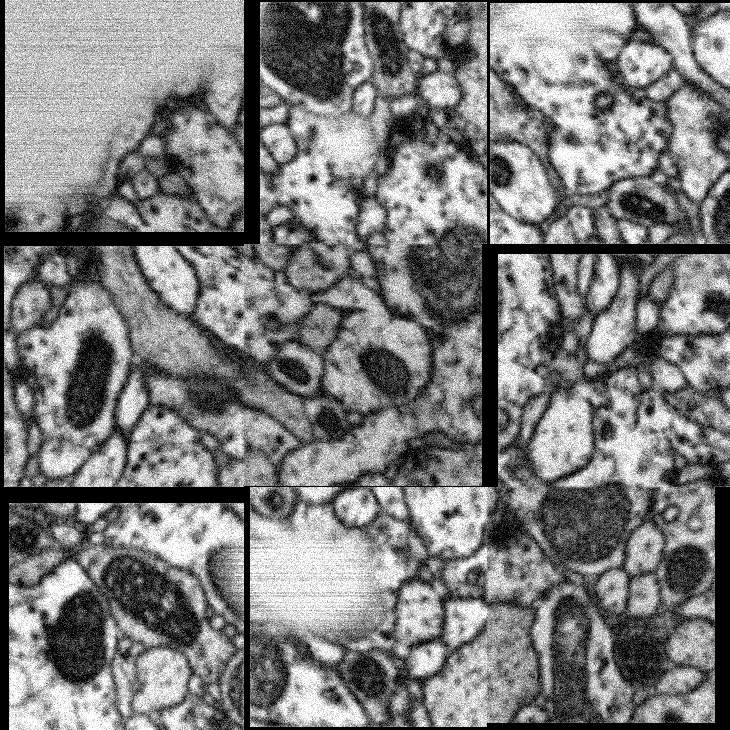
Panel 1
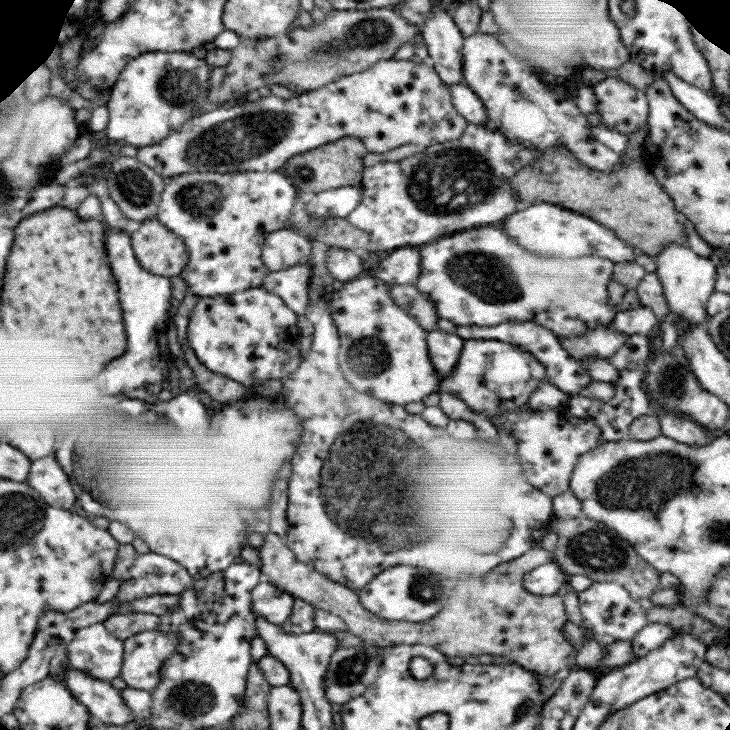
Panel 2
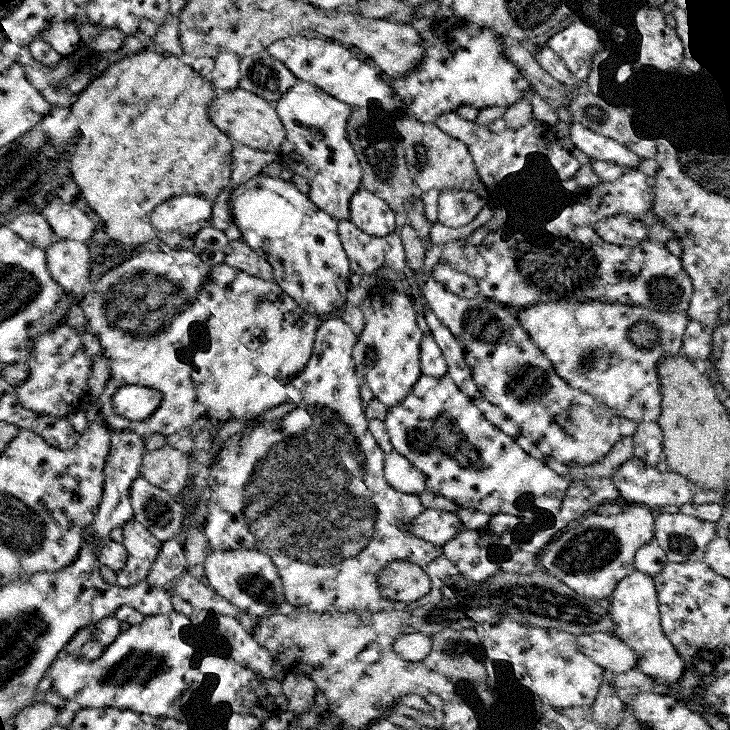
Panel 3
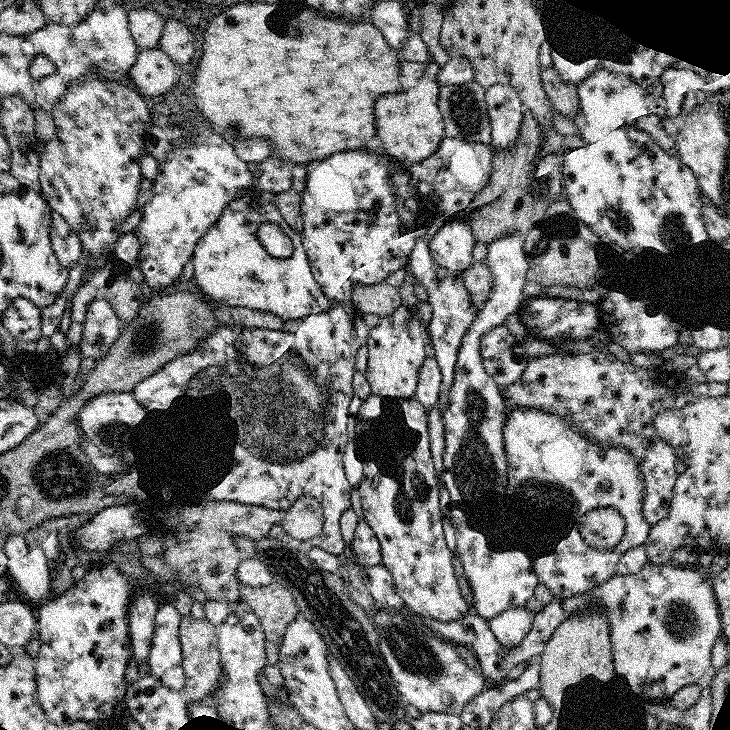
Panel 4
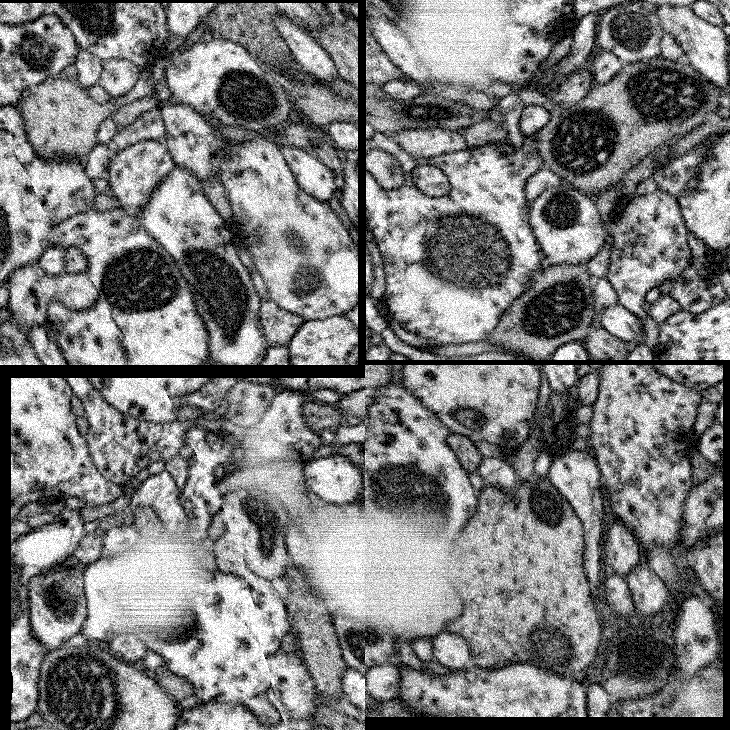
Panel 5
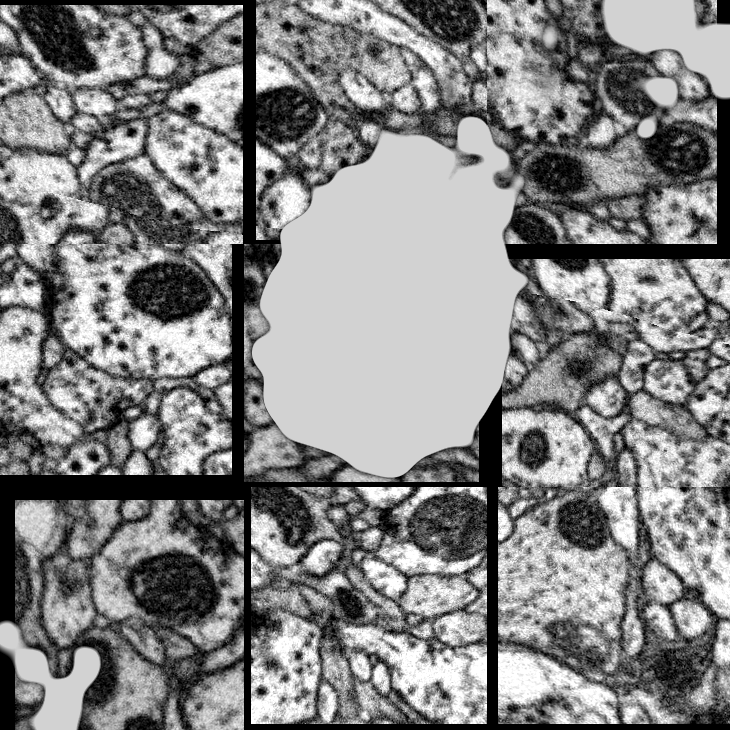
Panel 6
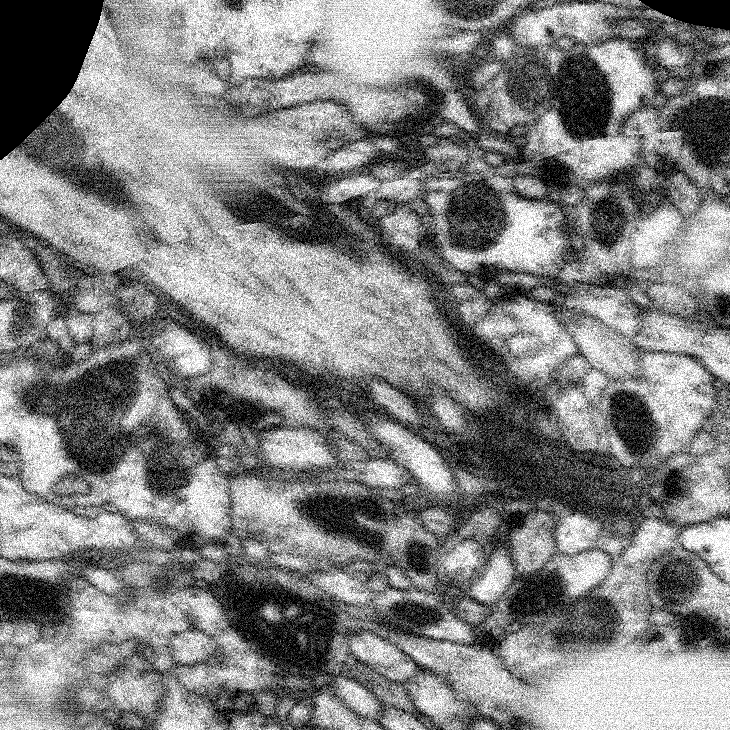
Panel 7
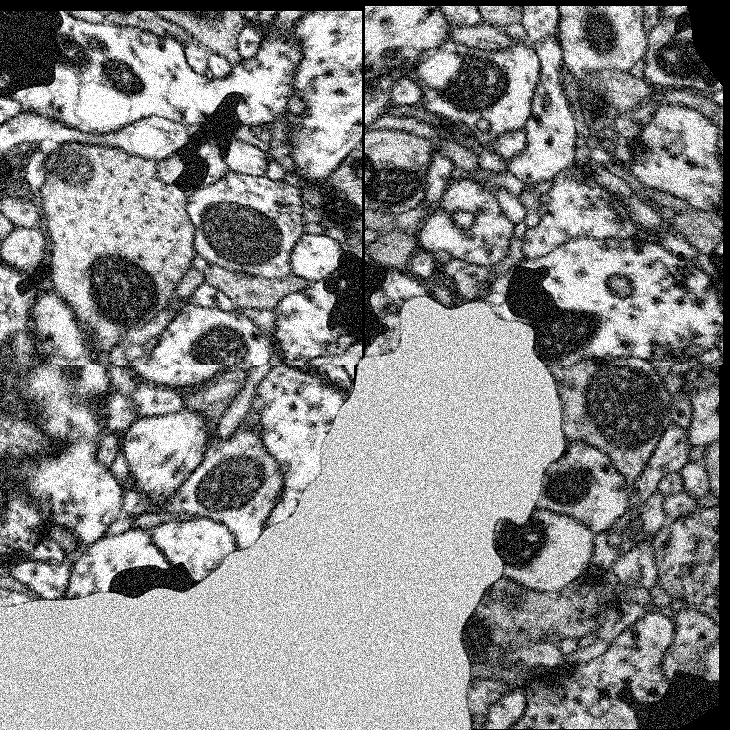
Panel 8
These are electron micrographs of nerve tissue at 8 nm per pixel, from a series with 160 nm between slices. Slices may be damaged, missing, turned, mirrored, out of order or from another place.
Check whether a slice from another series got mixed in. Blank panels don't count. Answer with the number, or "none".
7

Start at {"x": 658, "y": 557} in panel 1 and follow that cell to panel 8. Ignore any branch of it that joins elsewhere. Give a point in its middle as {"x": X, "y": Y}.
{"x": 22, "y": 248}

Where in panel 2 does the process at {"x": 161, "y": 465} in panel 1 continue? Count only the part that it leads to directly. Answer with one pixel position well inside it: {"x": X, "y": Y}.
{"x": 395, "y": 102}

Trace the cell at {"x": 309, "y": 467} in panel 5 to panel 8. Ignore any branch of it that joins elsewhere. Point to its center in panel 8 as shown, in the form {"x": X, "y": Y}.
{"x": 316, "y": 254}

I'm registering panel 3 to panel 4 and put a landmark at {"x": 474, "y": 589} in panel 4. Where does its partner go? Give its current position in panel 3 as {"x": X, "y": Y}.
{"x": 574, "y": 462}

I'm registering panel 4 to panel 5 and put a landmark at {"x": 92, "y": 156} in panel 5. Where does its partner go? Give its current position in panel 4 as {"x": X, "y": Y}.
{"x": 556, "y": 642}

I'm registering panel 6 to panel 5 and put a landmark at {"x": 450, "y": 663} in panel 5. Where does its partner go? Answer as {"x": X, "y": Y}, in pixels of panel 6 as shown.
{"x": 450, "y": 641}

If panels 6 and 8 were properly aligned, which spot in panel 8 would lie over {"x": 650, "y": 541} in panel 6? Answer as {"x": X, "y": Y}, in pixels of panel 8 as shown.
{"x": 40, "y": 294}

